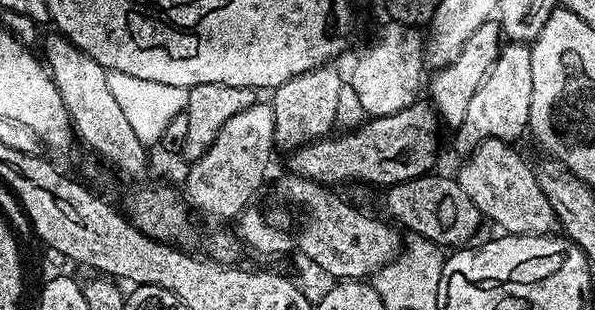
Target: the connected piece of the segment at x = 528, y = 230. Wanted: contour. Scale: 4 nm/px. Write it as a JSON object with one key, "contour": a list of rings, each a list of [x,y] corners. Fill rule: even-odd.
{"contour":[[[488,137],[483,144],[477,146],[472,153],[464,158],[461,170],[455,173],[455,180],[463,191],[467,191],[467,199],[475,203],[475,207],[486,218],[489,217],[498,225],[498,230],[514,237],[544,237],[552,234],[558,228],[557,216],[547,199],[543,195],[543,187],[539,187],[534,166],[528,165],[519,154],[513,150],[514,146],[507,141],[501,141],[497,137]]]}

